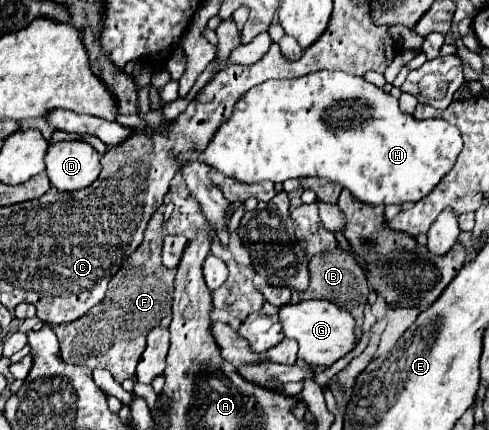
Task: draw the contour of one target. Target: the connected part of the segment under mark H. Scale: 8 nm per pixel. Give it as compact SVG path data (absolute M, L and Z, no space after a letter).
M313 72L295 80L269 80L261 86L255 86L253 90L245 92L239 102L233 108L233 114L217 128L217 132L213 134L213 138L209 140L207 148L203 150L203 154L199 156L199 162L219 170L221 174L247 182L251 184L251 178L255 176L255 182L261 180L271 180L271 182L285 182L289 178L307 178L307 176L317 176L317 178L329 178L333 182L339 182L343 188L347 188L359 202L367 202L367 204L405 204L405 202L419 202L421 198L425 198L441 180L443 176L453 168L459 152L463 148L463 140L461 140L461 132L457 130L457 126L449 124L447 120L415 120L411 114L403 114L399 110L399 102L397 98L393 98L391 94L383 92L381 88L369 84L367 80L347 74L347 72Z

